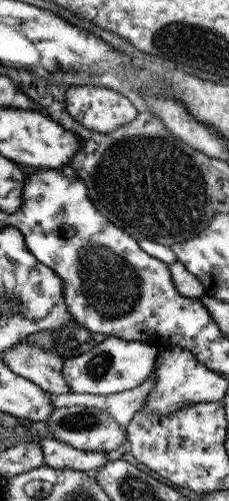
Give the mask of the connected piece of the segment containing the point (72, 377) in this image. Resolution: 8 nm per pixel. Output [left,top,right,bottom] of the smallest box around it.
[63,336,156,395]

